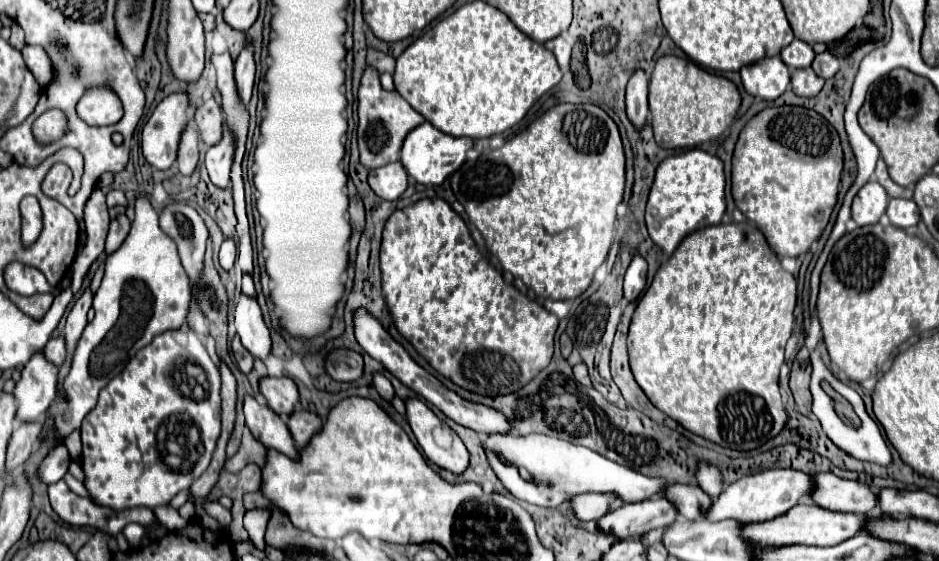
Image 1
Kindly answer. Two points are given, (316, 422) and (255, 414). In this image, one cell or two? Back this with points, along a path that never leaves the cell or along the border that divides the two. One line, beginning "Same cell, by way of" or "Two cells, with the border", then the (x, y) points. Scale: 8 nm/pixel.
Two cells, with the border (286, 421), (288, 424), (288, 429), (291, 431), (292, 437), (294, 438), (296, 445), (301, 450)

